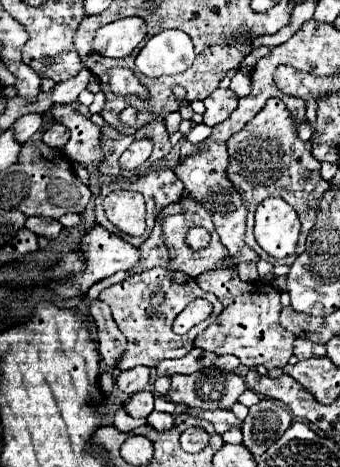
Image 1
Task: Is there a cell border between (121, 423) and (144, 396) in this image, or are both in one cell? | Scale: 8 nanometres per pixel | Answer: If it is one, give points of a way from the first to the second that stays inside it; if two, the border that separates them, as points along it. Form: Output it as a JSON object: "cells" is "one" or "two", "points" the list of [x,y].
{"cells":"two","points":[[123,407],[126,408],[127,413],[129,413],[129,415],[132,415],[134,418],[146,418]]}

